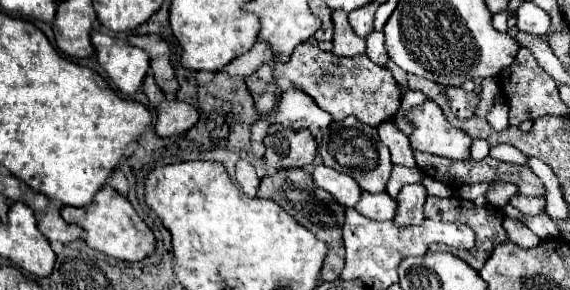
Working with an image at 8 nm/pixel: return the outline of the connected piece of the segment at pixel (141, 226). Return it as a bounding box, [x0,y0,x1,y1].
[60,186,156,262]

